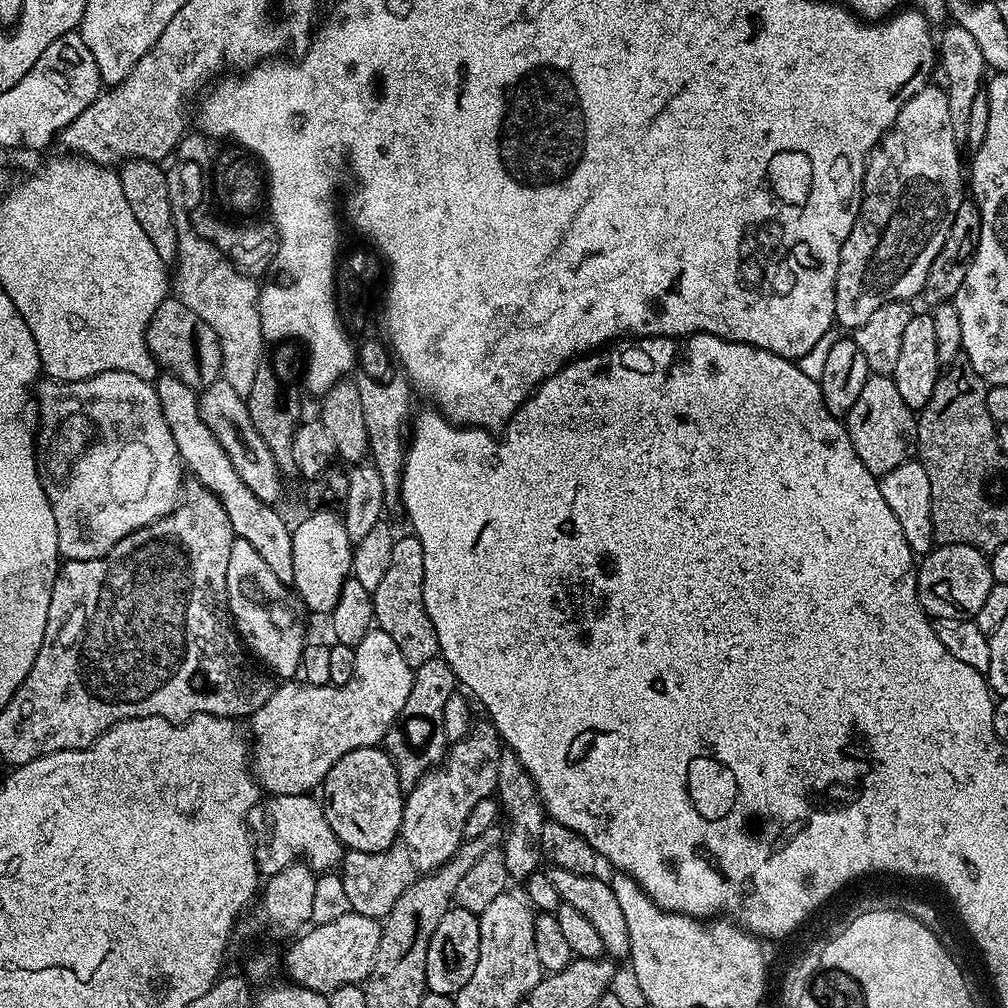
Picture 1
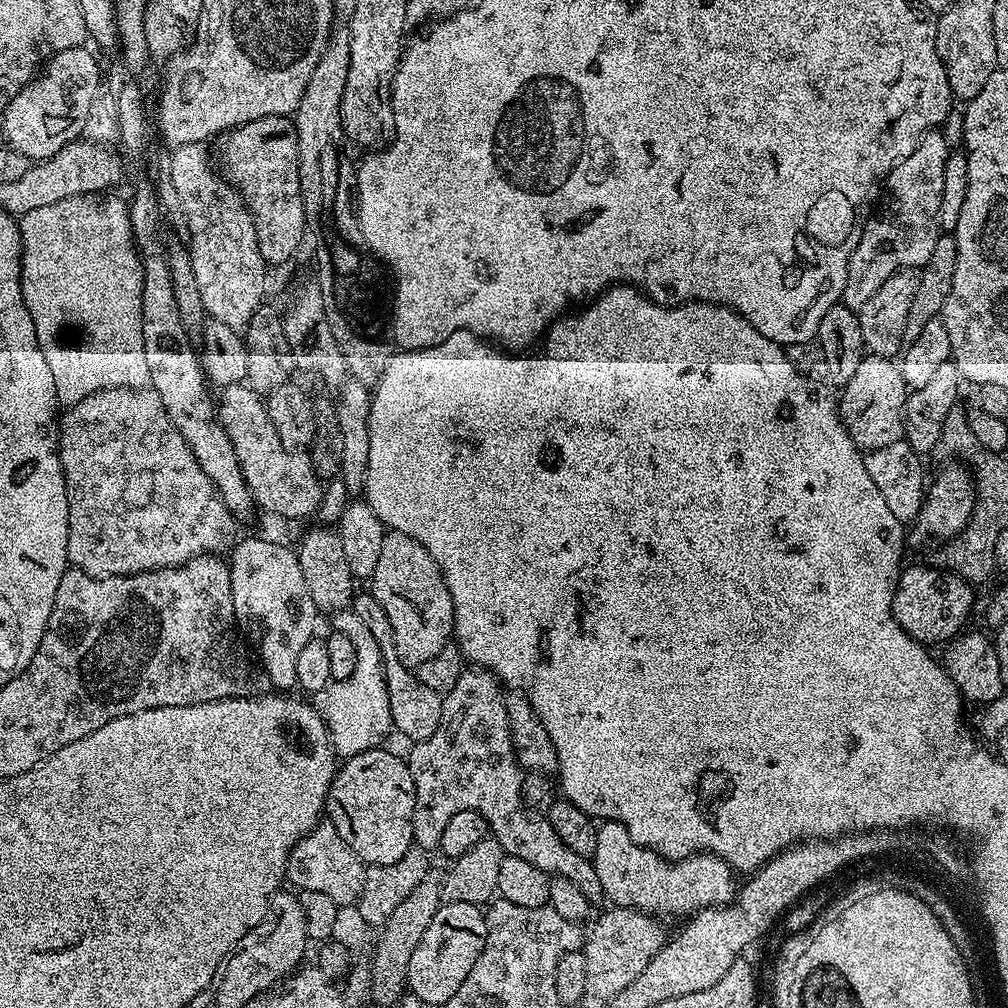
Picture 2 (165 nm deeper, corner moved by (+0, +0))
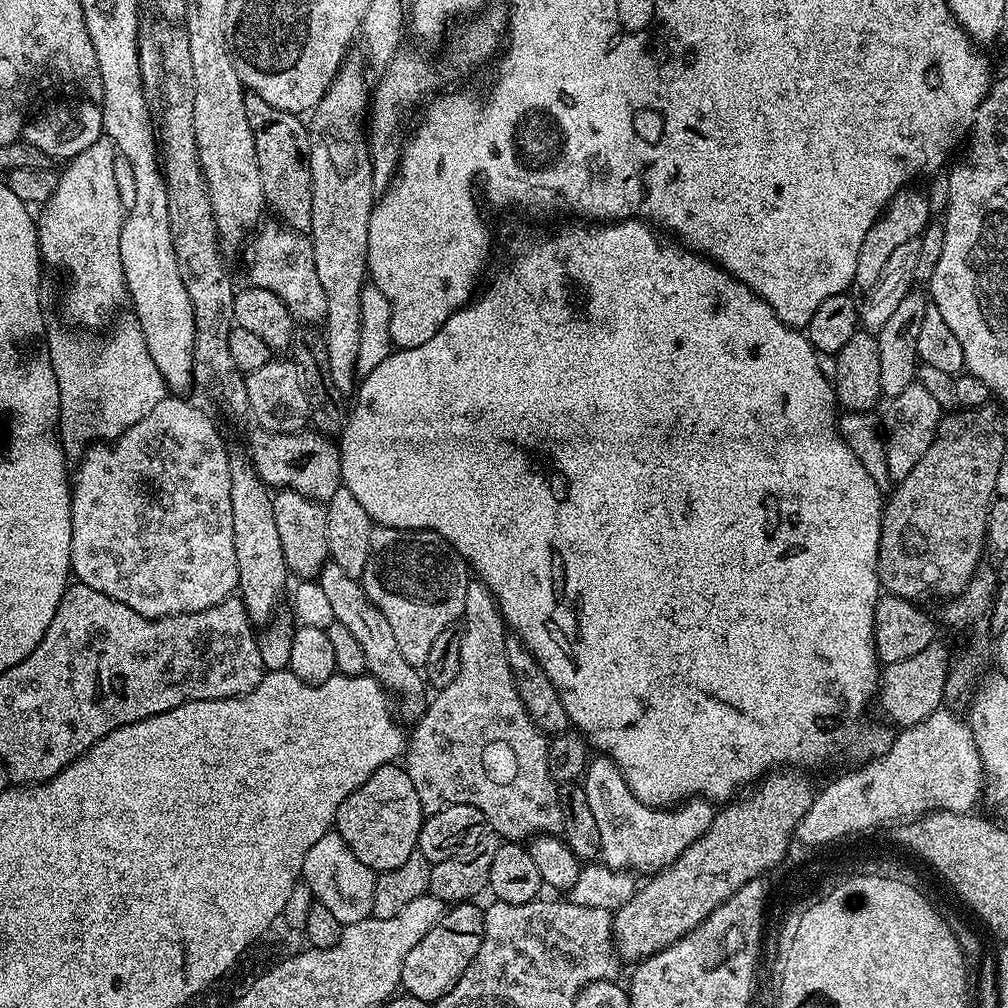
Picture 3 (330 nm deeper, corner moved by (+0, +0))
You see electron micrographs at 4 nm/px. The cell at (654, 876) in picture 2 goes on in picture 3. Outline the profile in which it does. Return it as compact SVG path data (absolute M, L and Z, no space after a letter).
M606 754L587 761L582 775L586 802L594 814L600 835L599 859L608 867L633 873L655 874L675 862L688 847L704 836L714 815L714 808L703 798L689 798L679 806L651 808L630 790L620 768Z

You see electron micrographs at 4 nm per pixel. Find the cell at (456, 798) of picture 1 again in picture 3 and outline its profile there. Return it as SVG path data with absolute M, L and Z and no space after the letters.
M479 578L469 579L466 590L466 606L462 617L462 627L460 628L460 665L458 666L458 678L450 682L450 686L439 689L435 693L433 700L427 701L422 715L415 721L416 729L410 732L406 740L406 751L402 757L403 767L407 768L410 774L410 782L414 782L414 790L418 790L418 802L422 802L422 810L425 814L431 814L442 810L451 804L469 804L478 810L482 810L487 827L495 832L497 836L508 842L527 842L533 836L560 836L564 831L562 826L562 802L558 802L560 789L558 784L552 780L550 767L547 765L547 752L549 737L540 731L538 726L528 717L526 706L518 698L518 690L513 682L513 674L510 670L510 662L506 662L506 625L500 617L500 607L496 605L496 600L492 597L483 580Z

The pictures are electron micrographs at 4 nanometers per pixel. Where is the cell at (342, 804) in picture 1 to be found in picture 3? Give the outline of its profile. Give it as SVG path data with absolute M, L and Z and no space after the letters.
M393 762L374 770L374 774L370 774L370 778L366 778L366 782L354 790L354 794L344 799L336 811L334 830L344 839L346 846L354 850L354 858L358 858L358 862L370 866L373 872L379 874L394 870L394 866L402 866L402 862L406 862L406 858L417 851L416 843L425 815L422 802L418 802L418 790L414 790L414 782L410 782L407 768Z

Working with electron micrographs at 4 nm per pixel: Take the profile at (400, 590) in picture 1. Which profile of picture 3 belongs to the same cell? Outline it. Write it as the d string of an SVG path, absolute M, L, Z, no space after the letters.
M373 527L362 583L370 602L374 602L374 606L386 614L386 622L390 622L394 629L398 651L402 658L406 658L406 662L423 666L428 661L430 646L434 646L434 638L438 638L442 630L453 627L463 617L469 579L469 565L465 557L452 547L451 540L444 540L438 533L430 531L410 532L406 528Z

